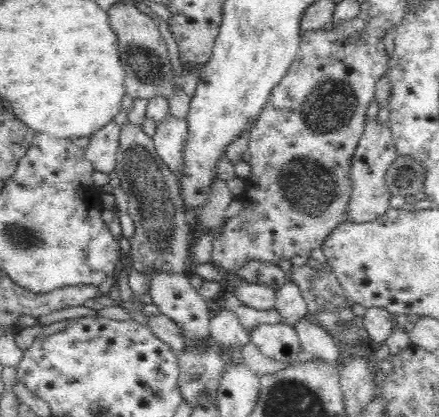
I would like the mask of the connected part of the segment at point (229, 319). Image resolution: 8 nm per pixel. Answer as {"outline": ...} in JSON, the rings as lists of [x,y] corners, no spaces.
{"outline":[[[220,302],[217,303],[217,315],[210,319],[210,334],[226,351],[243,347],[250,342],[249,334],[239,323],[235,312]]]}

